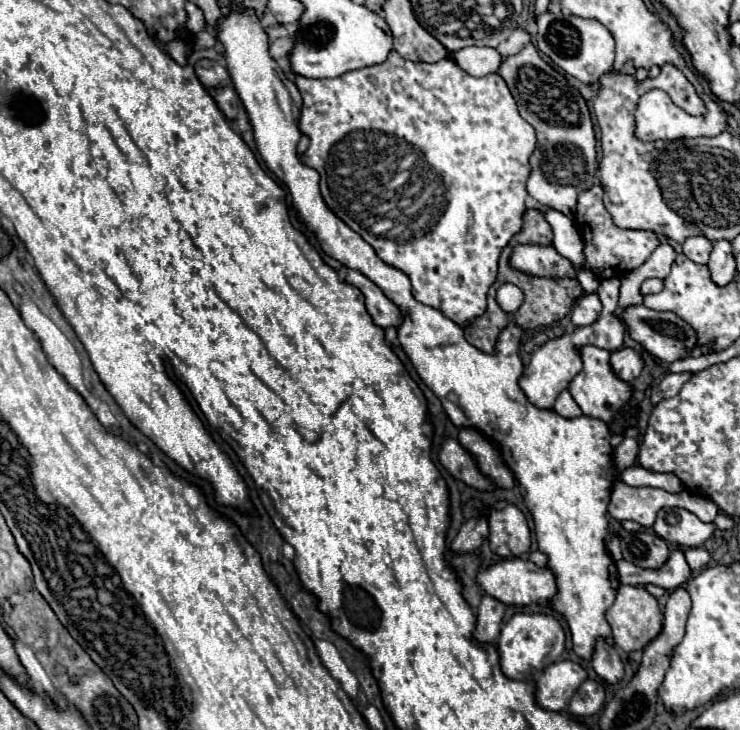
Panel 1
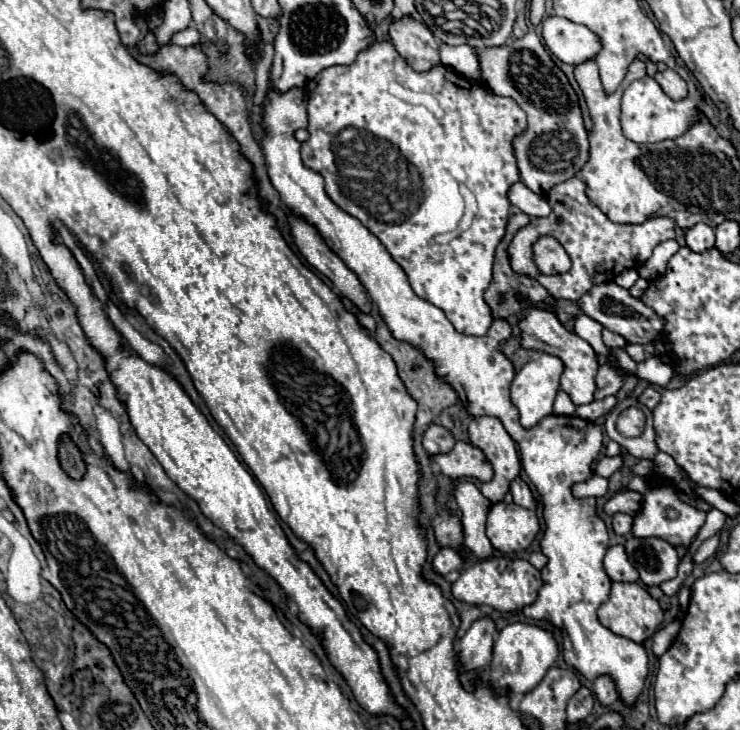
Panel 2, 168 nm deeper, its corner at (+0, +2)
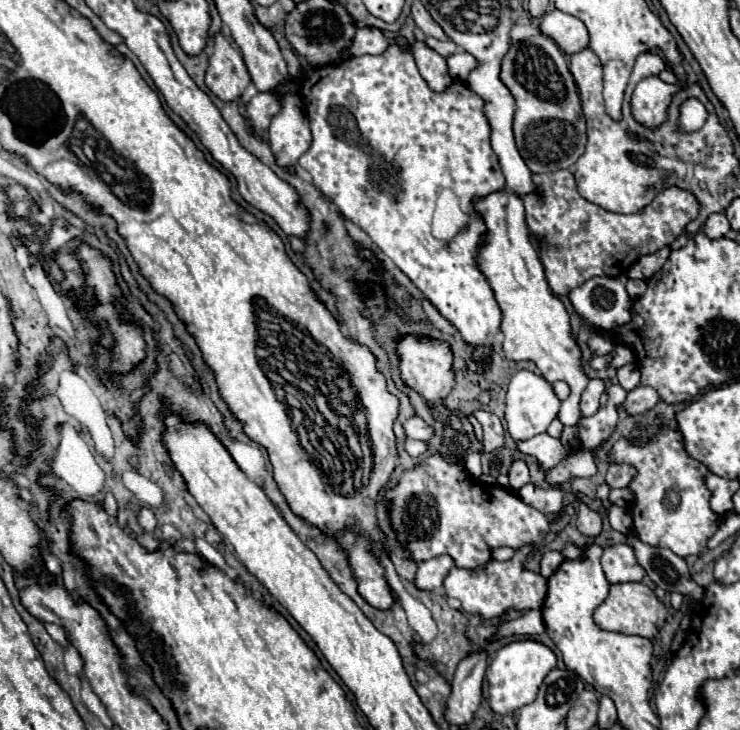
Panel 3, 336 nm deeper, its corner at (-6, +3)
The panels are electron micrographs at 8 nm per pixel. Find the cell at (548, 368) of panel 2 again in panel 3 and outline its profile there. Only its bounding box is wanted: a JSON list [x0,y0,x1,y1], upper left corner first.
[506,369,560,441]

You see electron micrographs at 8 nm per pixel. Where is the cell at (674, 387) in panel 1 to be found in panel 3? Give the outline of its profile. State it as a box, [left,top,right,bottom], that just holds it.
[622,385,660,415]

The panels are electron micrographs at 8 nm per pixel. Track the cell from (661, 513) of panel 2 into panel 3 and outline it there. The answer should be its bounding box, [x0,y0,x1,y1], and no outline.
[610,427,722,557]

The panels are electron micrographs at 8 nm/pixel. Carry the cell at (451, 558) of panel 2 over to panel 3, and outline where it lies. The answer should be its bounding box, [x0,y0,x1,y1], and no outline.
[416,555,454,591]

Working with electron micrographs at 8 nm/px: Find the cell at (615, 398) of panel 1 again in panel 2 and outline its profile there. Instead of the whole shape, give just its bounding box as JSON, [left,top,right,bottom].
[518,306,598,406]

